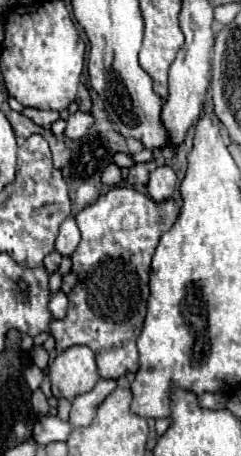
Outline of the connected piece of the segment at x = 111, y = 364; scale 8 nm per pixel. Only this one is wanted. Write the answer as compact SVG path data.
M115 187L75 215L81 243L71 259L79 281L67 295L69 307L65 317L51 321L57 353L73 345L87 345L97 357L99 375L103 379L119 379L129 371L137 373L135 341L145 321L149 265L153 251L167 229L167 225L161 223L161 217L171 221L171 213L175 213L175 219L181 213L175 201L155 203L149 195L133 187Z

